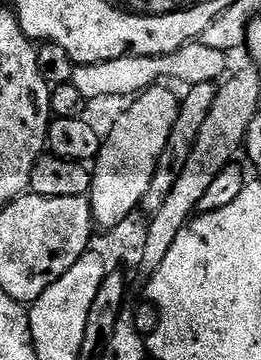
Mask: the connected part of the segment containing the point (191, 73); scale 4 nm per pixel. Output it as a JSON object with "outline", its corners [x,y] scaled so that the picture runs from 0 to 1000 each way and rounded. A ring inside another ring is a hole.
{"outline":[[[751,108],[732,122],[701,125],[678,142],[613,158],[467,158],[402,175],[291,181],[272,231],[333,278],[406,275],[406,269],[502,275],[548,250],[636,225],[690,225],[701,242],[835,228],[835,214],[870,192],[870,169],[877,169],[874,150],[816,142],[816,131],[785,131],[774,111]]]}

